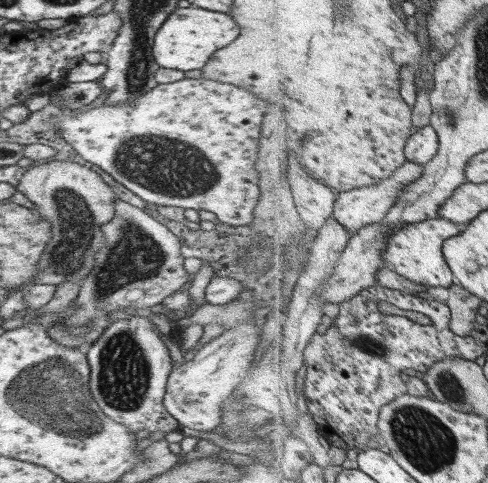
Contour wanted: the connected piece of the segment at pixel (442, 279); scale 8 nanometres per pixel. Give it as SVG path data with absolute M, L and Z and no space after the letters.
M441 217L419 223L409 223L400 230L393 229L387 241L387 250L384 252L387 268L410 281L424 285L429 290L435 287L449 289L457 281L445 260L444 245L449 238L459 235L464 229L465 226Z

